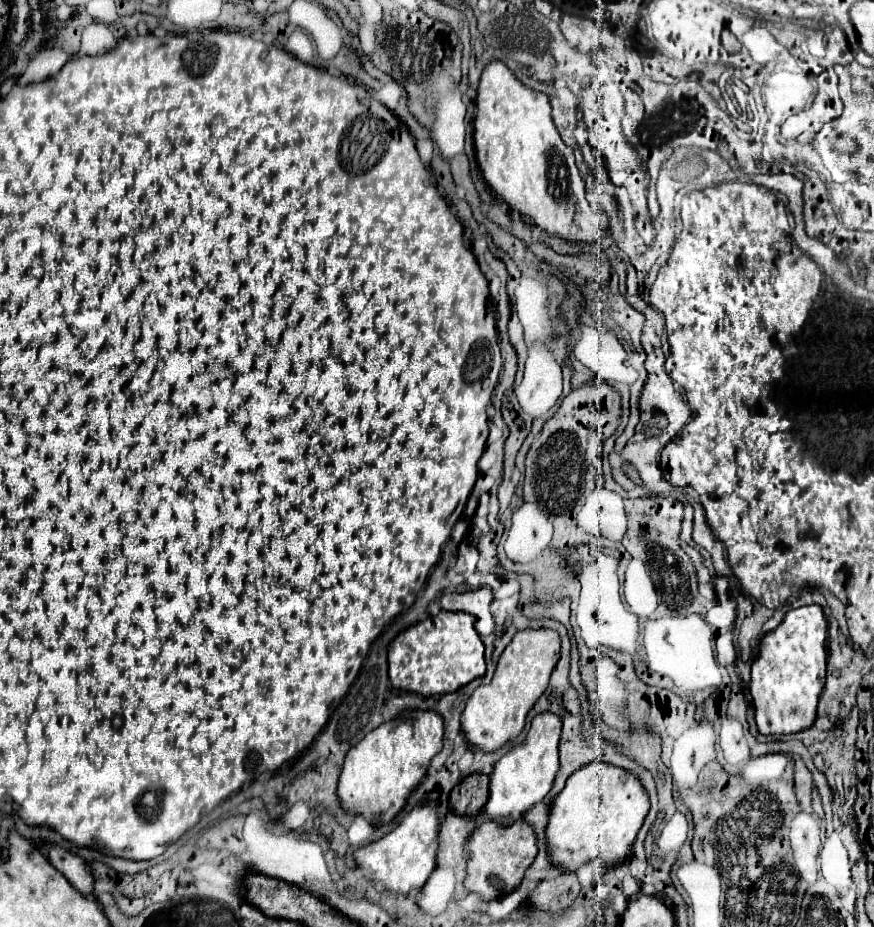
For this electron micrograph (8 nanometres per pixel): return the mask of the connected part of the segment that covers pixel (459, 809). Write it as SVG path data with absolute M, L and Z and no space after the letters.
M471 774L451 790L451 810L461 816L475 816L483 810L489 798L489 778Z

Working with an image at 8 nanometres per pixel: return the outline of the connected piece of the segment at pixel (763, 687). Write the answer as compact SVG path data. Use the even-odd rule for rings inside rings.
M821 606L793 608L783 622L761 638L759 652L751 666L749 692L755 720L761 734L793 734L815 722L817 700L825 686L827 672L827 620Z

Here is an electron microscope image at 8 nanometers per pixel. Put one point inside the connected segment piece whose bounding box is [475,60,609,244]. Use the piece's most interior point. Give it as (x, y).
(522, 157)

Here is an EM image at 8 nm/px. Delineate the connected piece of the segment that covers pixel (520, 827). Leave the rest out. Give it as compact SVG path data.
M487 820L475 828L467 842L467 878L465 888L471 894L477 894L481 900L495 900L513 892L521 880L525 870L533 864L537 856L537 842L533 828L519 820L511 826L497 826Z

